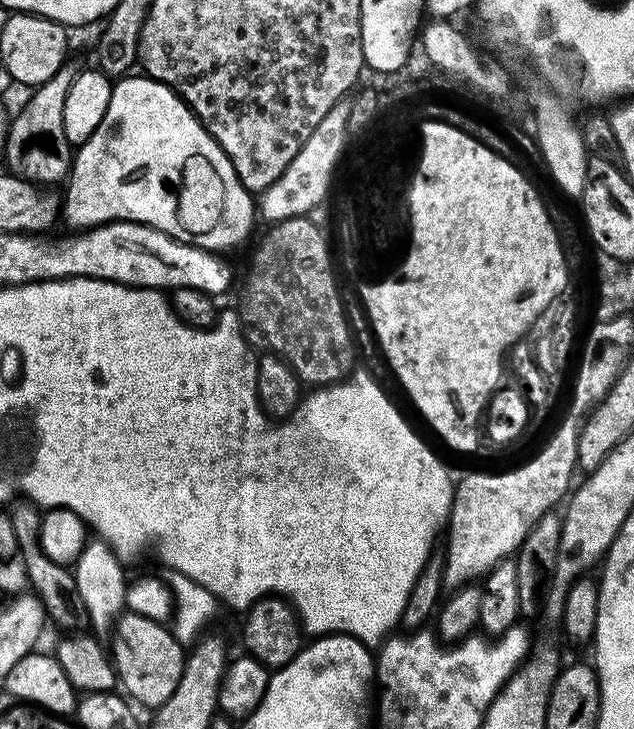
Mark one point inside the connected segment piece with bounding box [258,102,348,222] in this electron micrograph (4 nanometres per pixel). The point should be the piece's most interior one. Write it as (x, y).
(307, 181)

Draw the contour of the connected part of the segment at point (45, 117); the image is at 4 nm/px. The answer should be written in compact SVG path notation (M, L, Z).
M65 63L50 82L33 91L36 93L21 106L20 113L11 117L8 138L2 144L7 171L11 175L41 186L56 186L60 179L61 183L69 175L74 148L66 138L66 130L62 130L62 106L66 106L66 94L70 94L77 71L77 65Z

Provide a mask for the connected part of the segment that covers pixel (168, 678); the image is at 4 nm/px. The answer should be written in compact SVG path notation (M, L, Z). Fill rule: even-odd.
M125 611L115 621L111 629L112 650L110 646L110 659L112 667L116 670L119 683L140 704L145 704L150 710L157 710L178 689L179 680L183 676L184 663L186 659L186 648L175 639L173 633L158 620L151 620L145 616L139 616L136 612Z

